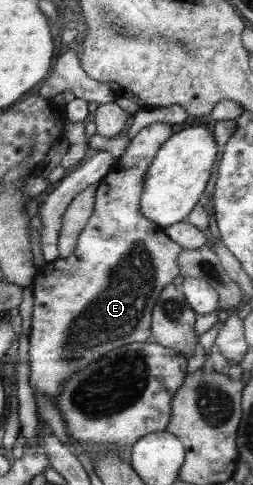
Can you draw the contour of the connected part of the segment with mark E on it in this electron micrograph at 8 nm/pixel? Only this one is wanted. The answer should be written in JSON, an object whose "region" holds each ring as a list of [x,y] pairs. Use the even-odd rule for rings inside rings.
{"region":[[[157,122],[143,128],[127,144],[121,160],[97,184],[94,212],[80,232],[75,250],[67,259],[56,260],[39,268],[33,281],[33,313],[28,334],[30,348],[29,383],[33,392],[40,391],[56,405],[61,383],[71,375],[103,358],[107,352],[131,343],[152,341],[150,332],[152,310],[161,290],[181,275],[178,256],[183,247],[171,240],[158,224],[147,220],[140,212],[143,178],[153,156],[177,130],[177,127]]]}

